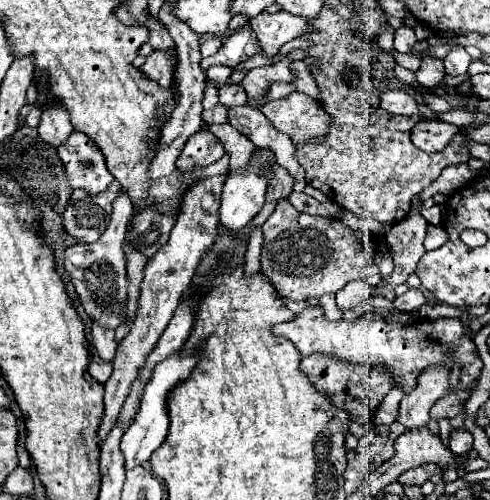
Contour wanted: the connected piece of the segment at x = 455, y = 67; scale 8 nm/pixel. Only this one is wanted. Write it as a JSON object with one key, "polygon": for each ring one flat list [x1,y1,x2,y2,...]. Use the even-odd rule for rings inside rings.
{"polygon":[[453,45,449,55,443,59,445,63,445,73,447,75,465,75,467,69,469,69,469,63,471,63,471,57,467,55,465,47,461,45]]}

